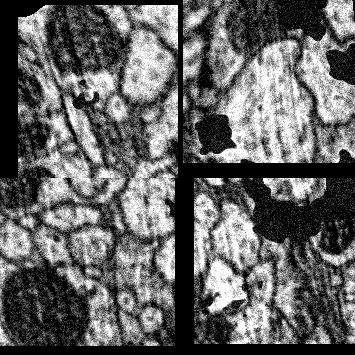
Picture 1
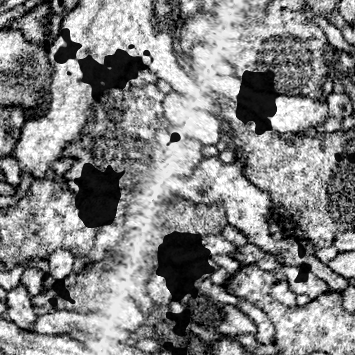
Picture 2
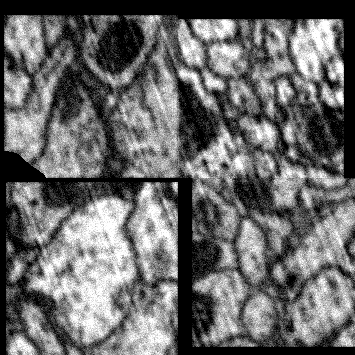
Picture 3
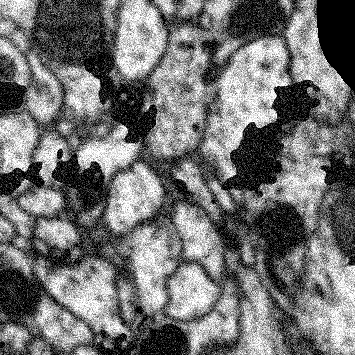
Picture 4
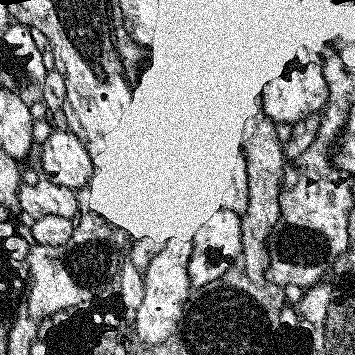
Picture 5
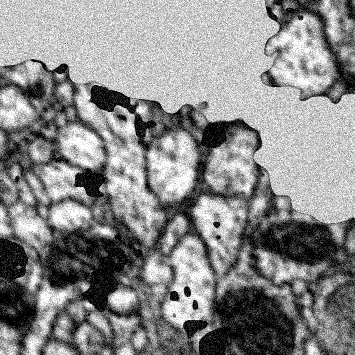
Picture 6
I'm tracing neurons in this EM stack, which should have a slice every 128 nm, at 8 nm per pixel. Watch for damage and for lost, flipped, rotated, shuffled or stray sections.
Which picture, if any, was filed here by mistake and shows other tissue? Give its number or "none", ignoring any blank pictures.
2

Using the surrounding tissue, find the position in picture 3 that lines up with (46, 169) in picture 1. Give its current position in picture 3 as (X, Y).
(204, 291)

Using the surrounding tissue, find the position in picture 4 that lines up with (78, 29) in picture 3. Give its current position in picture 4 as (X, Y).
(251, 250)

